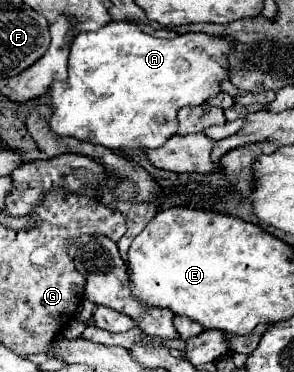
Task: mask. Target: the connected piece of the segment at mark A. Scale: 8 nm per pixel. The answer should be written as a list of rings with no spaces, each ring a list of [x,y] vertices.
[[[110,21],[98,31],[82,31],[72,41],[68,79],[54,81],[48,89],[52,99],[52,117],[48,125],[52,133],[100,143],[112,151],[162,147],[168,137],[176,133],[176,113],[182,107],[202,105],[206,99],[220,93],[220,81],[228,79],[224,53],[228,53],[228,41],[216,41],[216,37],[200,33],[160,39],[140,31],[136,23],[128,21]]]

